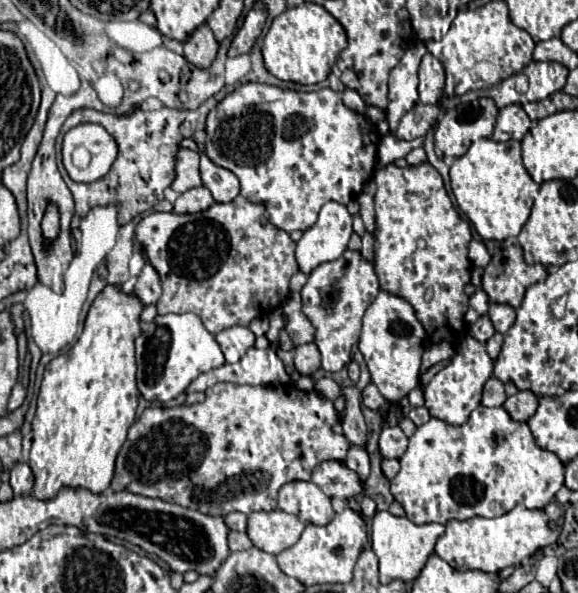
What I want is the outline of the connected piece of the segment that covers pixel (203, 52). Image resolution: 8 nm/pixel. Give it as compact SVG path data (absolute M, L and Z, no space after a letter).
M203 23L191 33L191 37L183 43L183 47L185 47L185 59L189 63L193 63L199 69L209 69L211 63L215 61L219 43L215 41L209 25Z

